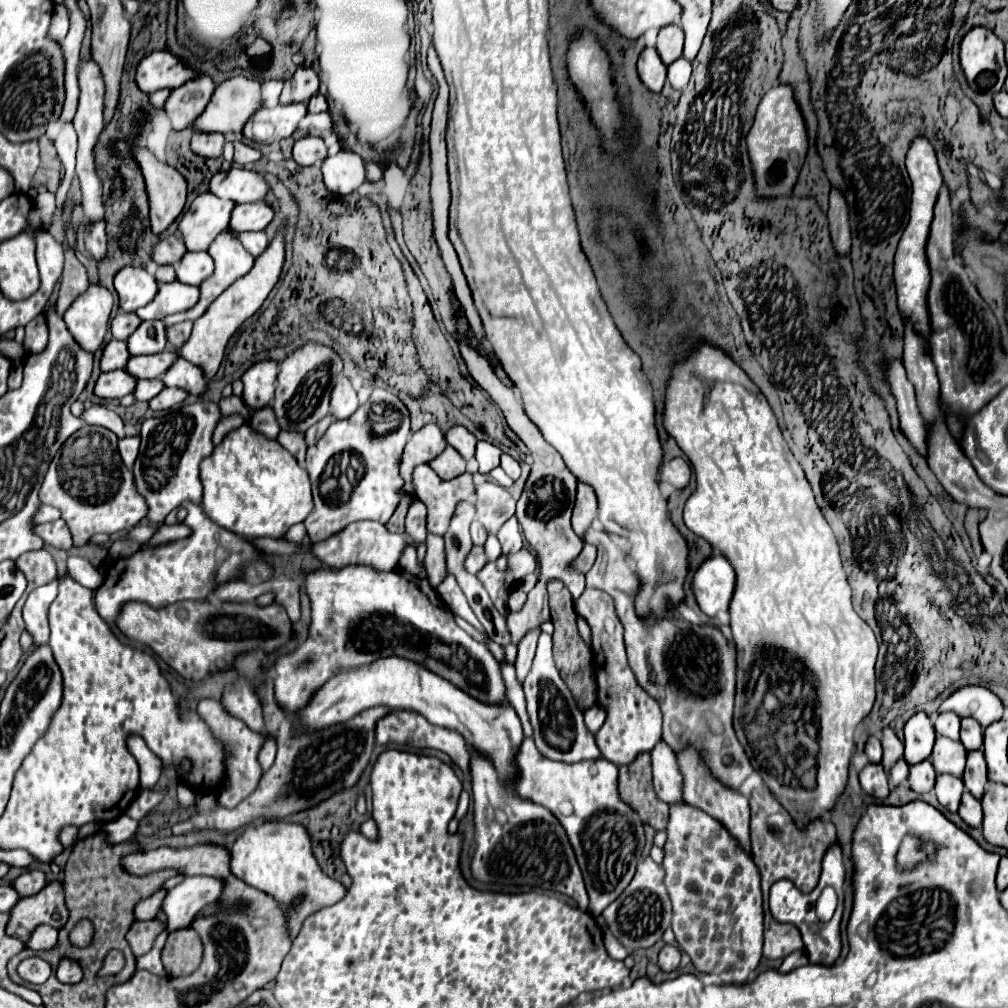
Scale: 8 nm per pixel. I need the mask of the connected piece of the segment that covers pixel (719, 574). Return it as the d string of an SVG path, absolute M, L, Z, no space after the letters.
M718 552L698 566L692 578L692 592L706 616L714 618L718 610L728 610L728 602L734 592L734 580L734 568Z

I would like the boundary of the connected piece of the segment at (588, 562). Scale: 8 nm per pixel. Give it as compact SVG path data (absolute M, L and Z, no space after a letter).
M584 544L582 552L578 554L578 558L572 560L570 568L578 570L578 572L588 572L594 566L594 560L596 560L596 546L594 544Z

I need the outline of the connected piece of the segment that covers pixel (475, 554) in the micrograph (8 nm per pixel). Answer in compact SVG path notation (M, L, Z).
M472 546L472 550L468 552L468 556L466 556L466 560L464 560L464 568L466 568L466 572L476 574L484 564L486 564L484 550L482 550L480 546Z

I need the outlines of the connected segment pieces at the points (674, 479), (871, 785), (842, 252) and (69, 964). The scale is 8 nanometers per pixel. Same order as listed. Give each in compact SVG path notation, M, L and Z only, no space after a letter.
M672 458L660 466L660 474L664 482L670 482L674 488L684 488L690 480L690 466L684 458Z
M866 764L860 772L860 786L866 794L872 794L876 798L886 798L890 786L882 764Z
M838 190L830 192L830 238L838 256L850 256L850 224L848 224L848 204Z
M62 958L60 964L58 964L58 968L56 968L56 974L60 974L60 982L70 982L70 984L74 984L74 982L80 980L82 968L80 968L78 962L74 962L74 960L70 960L70 958L66 958L66 960Z

